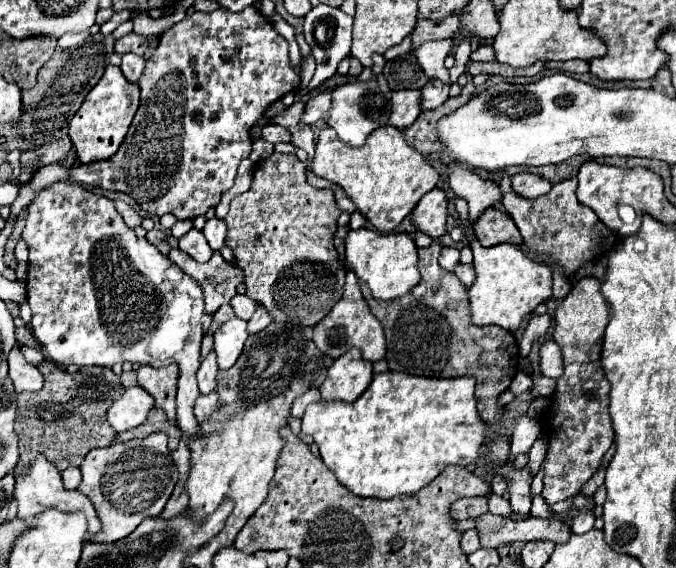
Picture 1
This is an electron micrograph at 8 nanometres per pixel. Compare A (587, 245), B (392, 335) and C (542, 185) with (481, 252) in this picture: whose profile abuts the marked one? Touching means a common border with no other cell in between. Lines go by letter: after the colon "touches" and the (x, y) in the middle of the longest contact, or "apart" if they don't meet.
A: touches (551, 278)
B: touches (481, 325)
C: apart

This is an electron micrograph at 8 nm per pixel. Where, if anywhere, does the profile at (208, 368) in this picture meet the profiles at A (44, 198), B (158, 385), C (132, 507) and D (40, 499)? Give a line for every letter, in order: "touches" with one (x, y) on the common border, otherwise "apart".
A: touches (195, 377)
B: apart
C: apart
D: apart

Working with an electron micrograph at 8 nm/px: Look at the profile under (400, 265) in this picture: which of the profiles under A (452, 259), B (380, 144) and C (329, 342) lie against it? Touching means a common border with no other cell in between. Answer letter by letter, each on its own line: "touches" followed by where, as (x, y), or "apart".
A: apart
B: touches (382, 232)
C: touches (354, 272)

